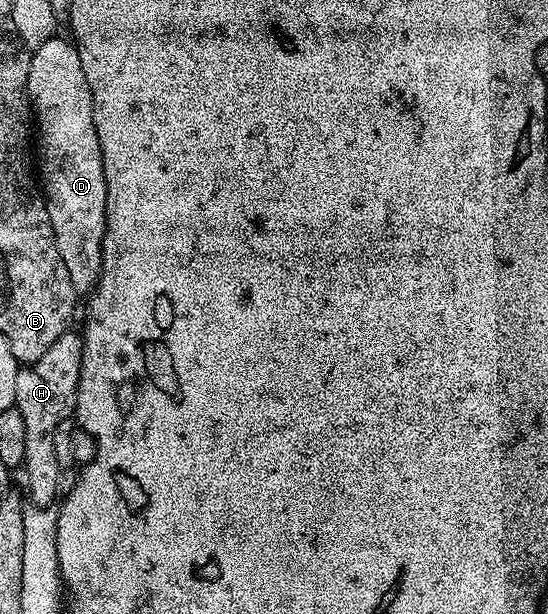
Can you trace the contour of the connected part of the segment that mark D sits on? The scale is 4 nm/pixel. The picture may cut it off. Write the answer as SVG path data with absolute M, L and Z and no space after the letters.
M54 37L31 52L28 101L34 116L35 134L36 131L40 134L38 179L48 205L54 241L58 245L58 254L66 264L66 273L70 273L77 296L84 297L96 288L102 269L102 245L106 233L106 173L102 165L102 149L98 145L98 129L94 129L90 85L86 81L86 73L82 73L82 60L78 57L76 44L67 38L60 38Z

